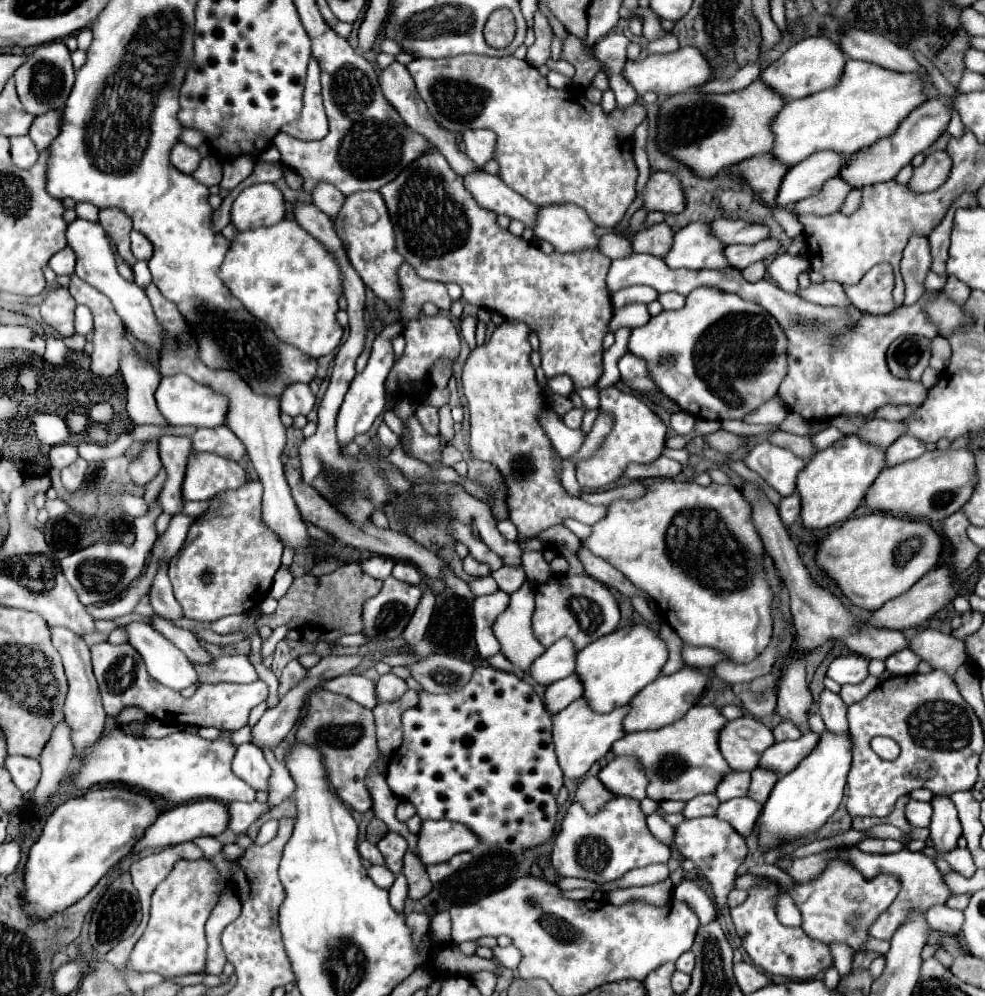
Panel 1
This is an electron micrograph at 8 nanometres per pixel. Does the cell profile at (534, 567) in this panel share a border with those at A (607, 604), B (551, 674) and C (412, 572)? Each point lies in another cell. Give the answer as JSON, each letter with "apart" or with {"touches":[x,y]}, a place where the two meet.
{"A":{"touches":[544,582]},"B":"apart","C":"apart"}

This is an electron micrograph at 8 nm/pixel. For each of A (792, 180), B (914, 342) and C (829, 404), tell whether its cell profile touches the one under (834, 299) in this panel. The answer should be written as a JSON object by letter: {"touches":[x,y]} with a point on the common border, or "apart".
{"A":"apart","B":"apart","C":{"touches":[820,304]}}

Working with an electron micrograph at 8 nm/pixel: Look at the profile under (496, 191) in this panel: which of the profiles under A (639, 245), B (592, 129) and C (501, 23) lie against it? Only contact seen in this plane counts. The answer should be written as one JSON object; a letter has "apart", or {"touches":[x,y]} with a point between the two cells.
{"A":"apart","B":{"touches":[516,191]},"C":"apart"}

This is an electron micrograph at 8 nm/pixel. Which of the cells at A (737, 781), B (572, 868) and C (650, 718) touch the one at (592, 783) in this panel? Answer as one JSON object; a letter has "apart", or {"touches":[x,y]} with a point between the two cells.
{"A":"apart","B":{"touches":[596,811]},"C":"apart"}

